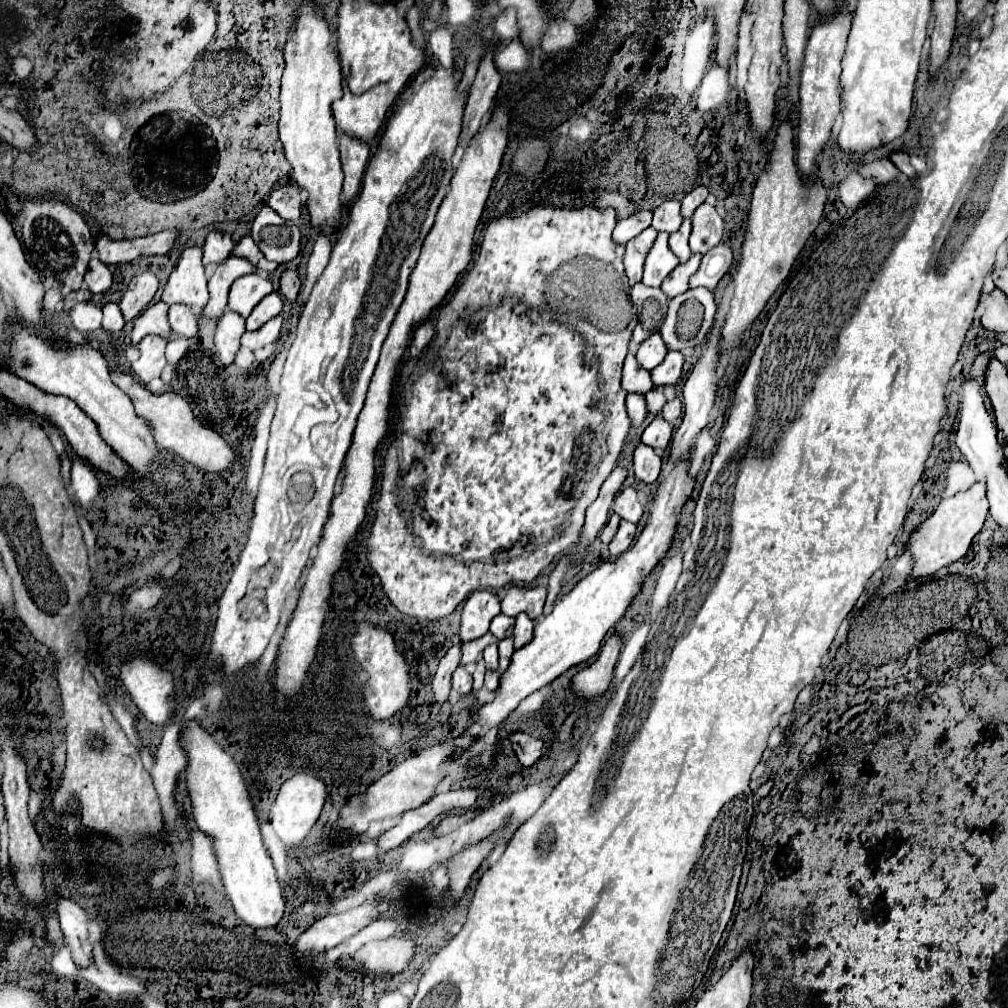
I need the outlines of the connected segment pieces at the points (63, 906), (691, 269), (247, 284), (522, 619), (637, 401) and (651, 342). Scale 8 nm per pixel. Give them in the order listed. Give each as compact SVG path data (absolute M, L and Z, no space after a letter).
M64 897L58 899L58 915L64 943L70 949L72 959L76 961L76 965L88 967L92 963L92 945L88 941L86 915L82 915L82 909L74 901Z
M698 253L692 255L686 265L678 265L678 267L664 279L662 291L664 291L670 299L676 297L676 295L680 295L680 293L684 293L684 291L688 289L688 279L690 279L690 275L694 275L696 269L700 267L700 259L702 259L702 255L698 255Z
M260 273L238 277L234 281L234 285L230 287L228 307L232 311L240 313L242 317L248 317L252 313L252 309L272 291L274 291L272 283L266 277L262 277Z
M520 613L516 617L516 625L514 625L514 647L520 649L524 647L528 641L530 641L530 635L532 635L532 629L534 629L534 621L526 615L526 613Z
M628 395L626 397L626 411L628 411L628 417L632 421L632 427L638 427L648 413L644 395Z
M654 333L654 335L650 335L650 337L640 345L640 349L638 349L638 353L636 353L636 361L638 361L640 367L652 371L658 363L662 363L662 359L666 357L666 353L668 353L668 349L666 349L666 345L662 343L660 335Z

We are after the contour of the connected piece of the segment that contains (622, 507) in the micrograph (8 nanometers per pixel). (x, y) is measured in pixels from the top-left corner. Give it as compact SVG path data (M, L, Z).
M626 487L624 491L620 491L620 495L614 499L614 513L618 513L622 519L632 521L632 523L640 521L642 513L644 513L644 507L638 501L638 495L636 495L634 487Z

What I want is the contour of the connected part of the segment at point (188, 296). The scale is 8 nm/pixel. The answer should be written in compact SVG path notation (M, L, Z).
M188 247L182 251L176 269L170 273L170 279L164 287L162 301L168 305L184 303L196 311L208 303L208 287L200 247Z

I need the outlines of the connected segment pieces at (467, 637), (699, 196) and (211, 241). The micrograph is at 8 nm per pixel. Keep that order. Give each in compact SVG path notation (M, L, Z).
M474 591L462 611L462 625L460 625L460 637L462 641L472 641L482 637L490 621L500 613L500 597L492 591Z
M698 185L698 187L694 187L684 199L682 199L682 217L692 217L692 213L696 211L696 207L698 205L702 205L704 203L704 199L708 197L708 189L704 187L704 185Z
M210 231L204 241L204 265L208 263L222 263L234 247L232 235L222 231Z

